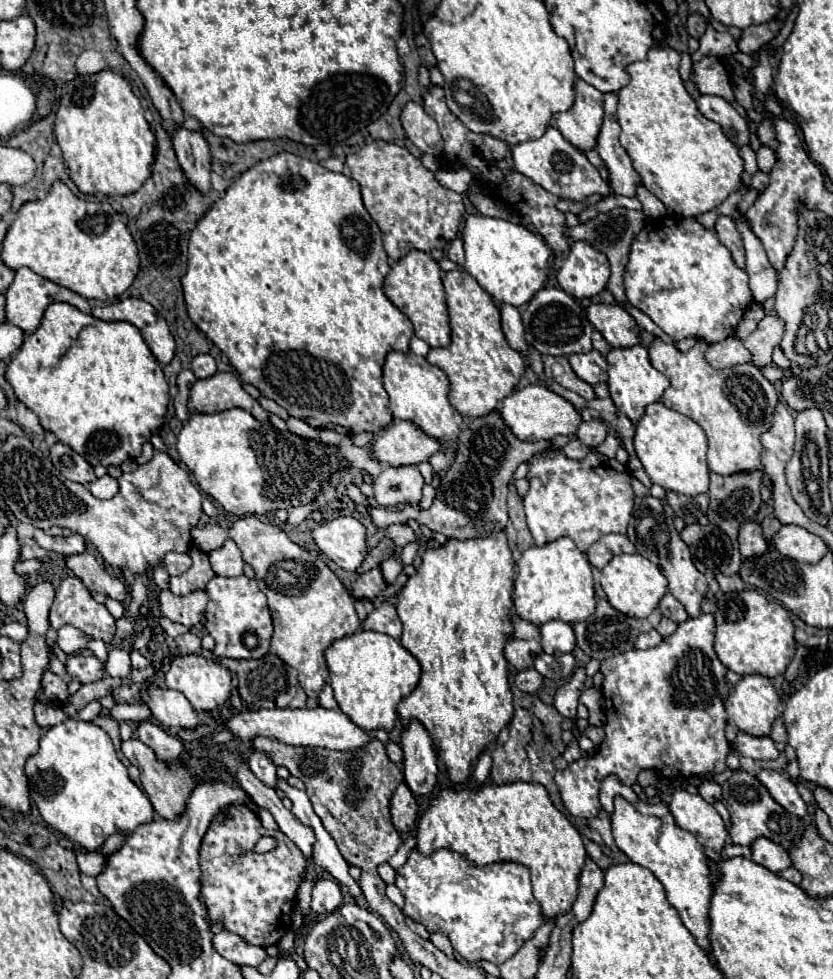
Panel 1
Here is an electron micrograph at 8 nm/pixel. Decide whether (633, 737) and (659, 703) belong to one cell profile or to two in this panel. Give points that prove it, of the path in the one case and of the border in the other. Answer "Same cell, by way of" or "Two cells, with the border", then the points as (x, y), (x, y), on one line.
Same cell, by way of (642, 727)

